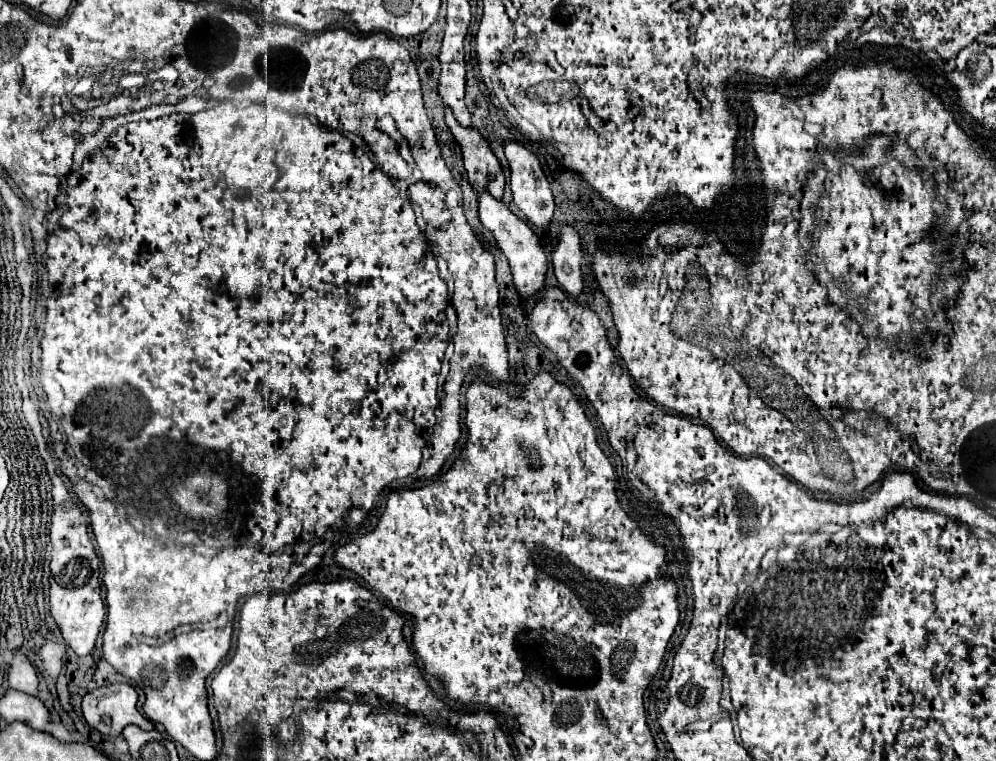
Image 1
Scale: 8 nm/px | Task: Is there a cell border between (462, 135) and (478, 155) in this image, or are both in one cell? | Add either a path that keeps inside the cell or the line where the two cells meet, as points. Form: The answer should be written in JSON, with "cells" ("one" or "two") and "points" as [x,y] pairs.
{"cells":"one","points":[[469,144]]}

